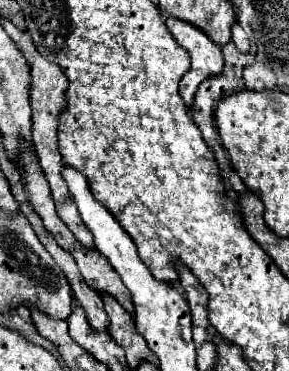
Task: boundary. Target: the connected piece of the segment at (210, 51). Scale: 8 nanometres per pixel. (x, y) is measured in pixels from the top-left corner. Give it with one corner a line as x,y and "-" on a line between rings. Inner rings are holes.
169,17
165,23
171,29
177,43
185,47
191,55
191,67
181,77
181,83
179,83
179,95
189,107
191,97
195,97
199,83
207,75
217,75
217,71
223,69
223,55
219,45
215,45
199,27
193,27
191,23
175,17

